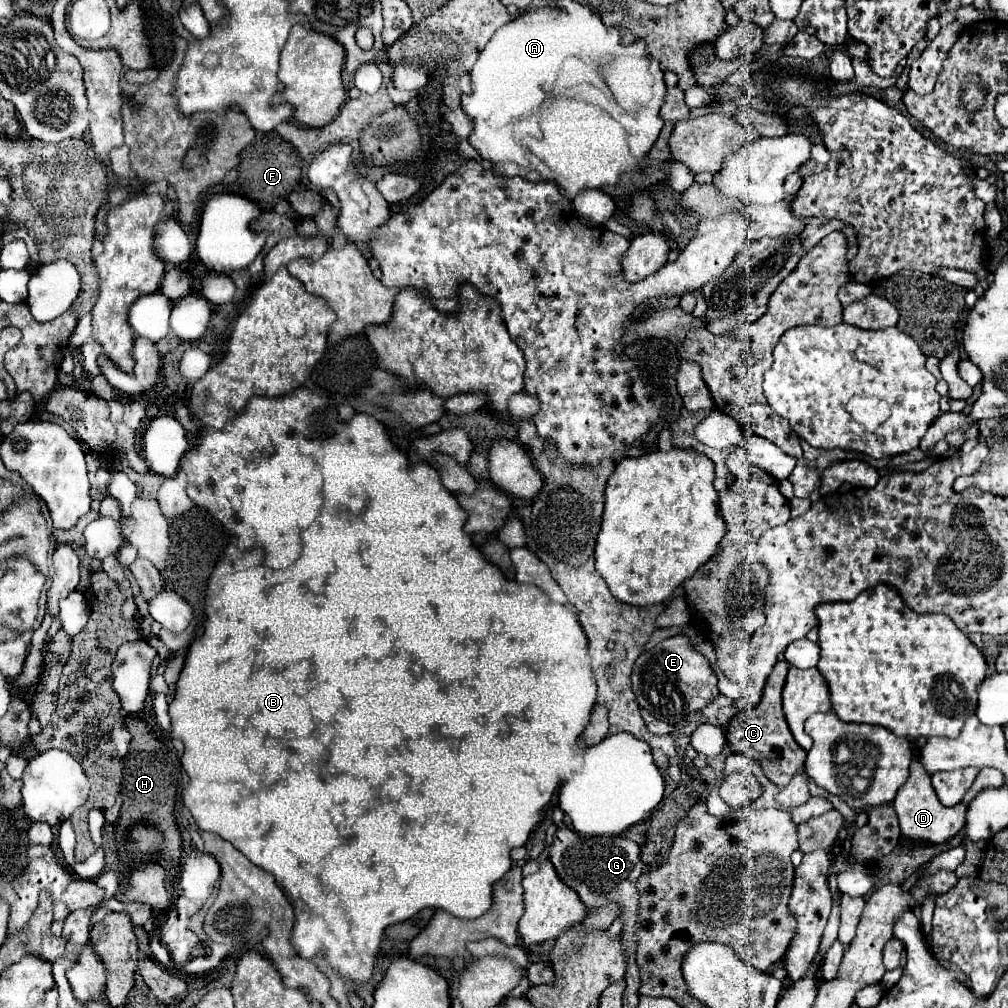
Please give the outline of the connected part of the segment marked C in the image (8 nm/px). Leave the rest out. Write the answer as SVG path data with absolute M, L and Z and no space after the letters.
M785 660L777 662L771 676L765 682L759 704L735 714L727 726L727 742L737 752L747 754L755 762L759 762L759 766L763 764L763 772L779 788L785 788L789 784L789 780L793 778L793 774L805 768L805 756L807 756L807 752L801 746L797 746L797 742L793 740L787 720L785 720L785 714L783 714L783 708L781 708L781 690L785 684L787 668L789 668L789 664Z

